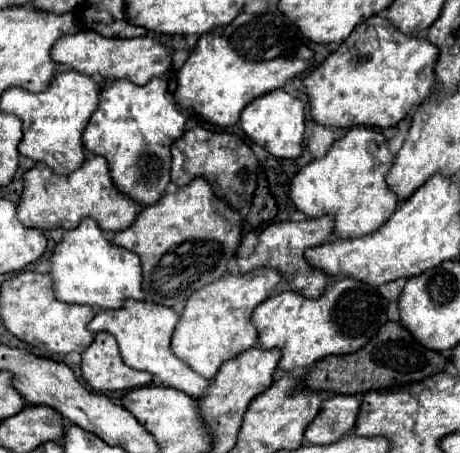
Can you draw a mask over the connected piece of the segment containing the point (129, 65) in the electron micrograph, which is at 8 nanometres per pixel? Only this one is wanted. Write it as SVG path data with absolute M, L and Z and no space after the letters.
M80 30L78 34L60 38L52 48L52 58L58 64L68 64L84 74L102 74L104 78L126 78L134 84L146 84L154 76L164 76L172 68L172 50L154 36L140 38L106 38L96 30Z

